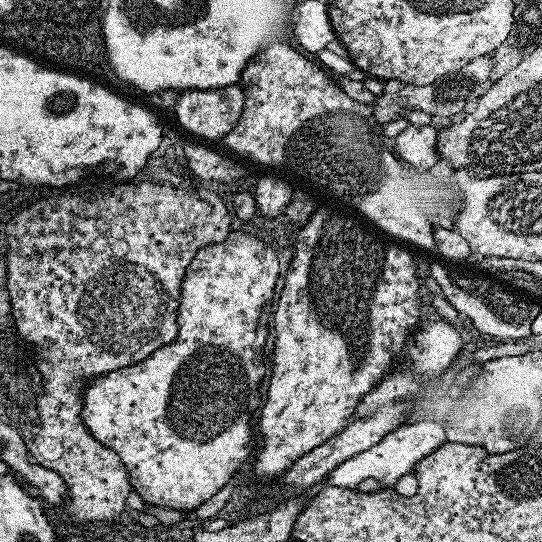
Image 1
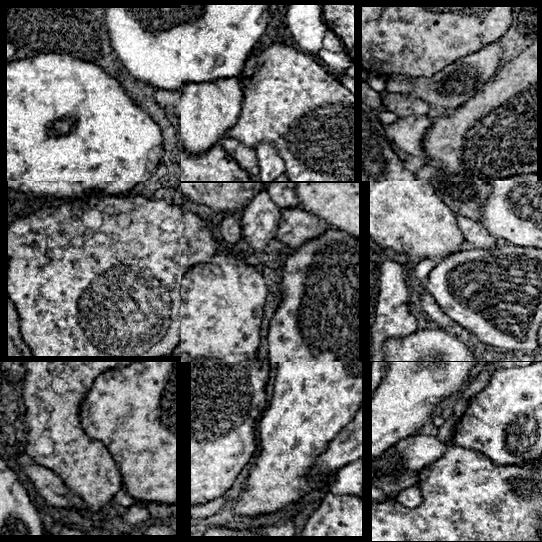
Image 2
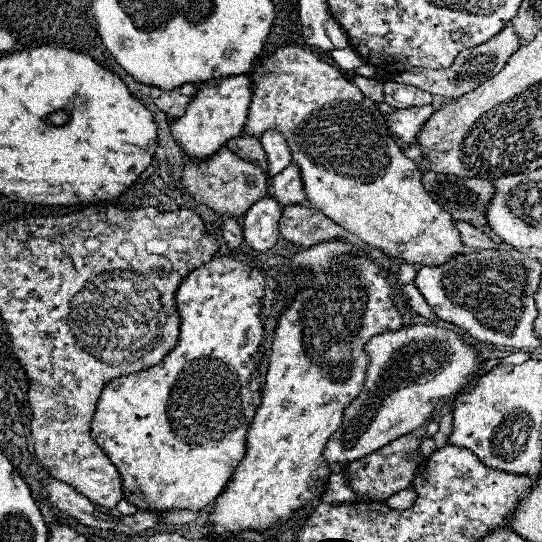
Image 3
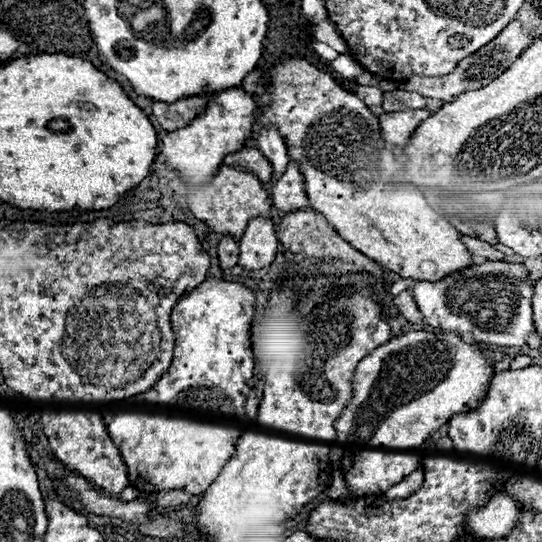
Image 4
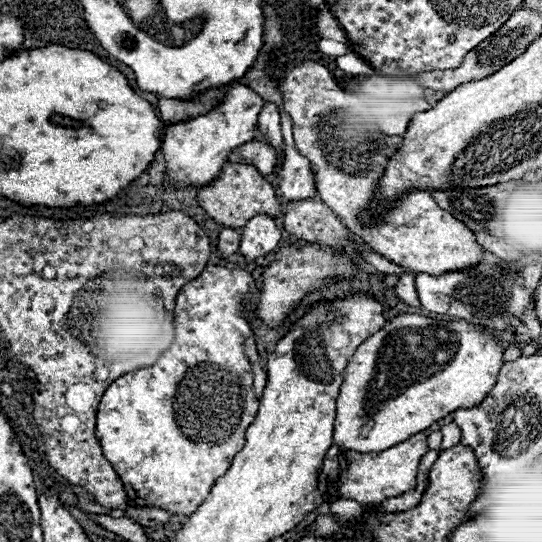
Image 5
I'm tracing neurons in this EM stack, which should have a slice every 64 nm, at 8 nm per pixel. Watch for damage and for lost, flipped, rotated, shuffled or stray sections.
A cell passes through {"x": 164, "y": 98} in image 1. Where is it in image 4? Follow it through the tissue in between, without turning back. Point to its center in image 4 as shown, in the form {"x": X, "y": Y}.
{"x": 176, "y": 116}

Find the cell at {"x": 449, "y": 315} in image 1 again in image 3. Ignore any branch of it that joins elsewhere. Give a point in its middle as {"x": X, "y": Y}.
{"x": 416, "y": 300}

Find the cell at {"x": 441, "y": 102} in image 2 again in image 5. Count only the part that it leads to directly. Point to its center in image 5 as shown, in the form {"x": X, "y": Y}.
{"x": 513, "y": 38}

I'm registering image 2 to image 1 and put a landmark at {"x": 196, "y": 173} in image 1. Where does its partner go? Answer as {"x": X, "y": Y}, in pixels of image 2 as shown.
{"x": 185, "y": 195}

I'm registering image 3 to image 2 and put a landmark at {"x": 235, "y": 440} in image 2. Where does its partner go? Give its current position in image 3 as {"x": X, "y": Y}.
{"x": 226, "y": 446}

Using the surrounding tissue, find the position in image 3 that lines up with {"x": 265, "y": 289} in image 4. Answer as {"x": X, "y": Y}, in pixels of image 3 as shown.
{"x": 269, "y": 272}

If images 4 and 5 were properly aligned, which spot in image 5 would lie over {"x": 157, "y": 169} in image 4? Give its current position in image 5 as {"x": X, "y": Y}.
{"x": 159, "y": 160}

